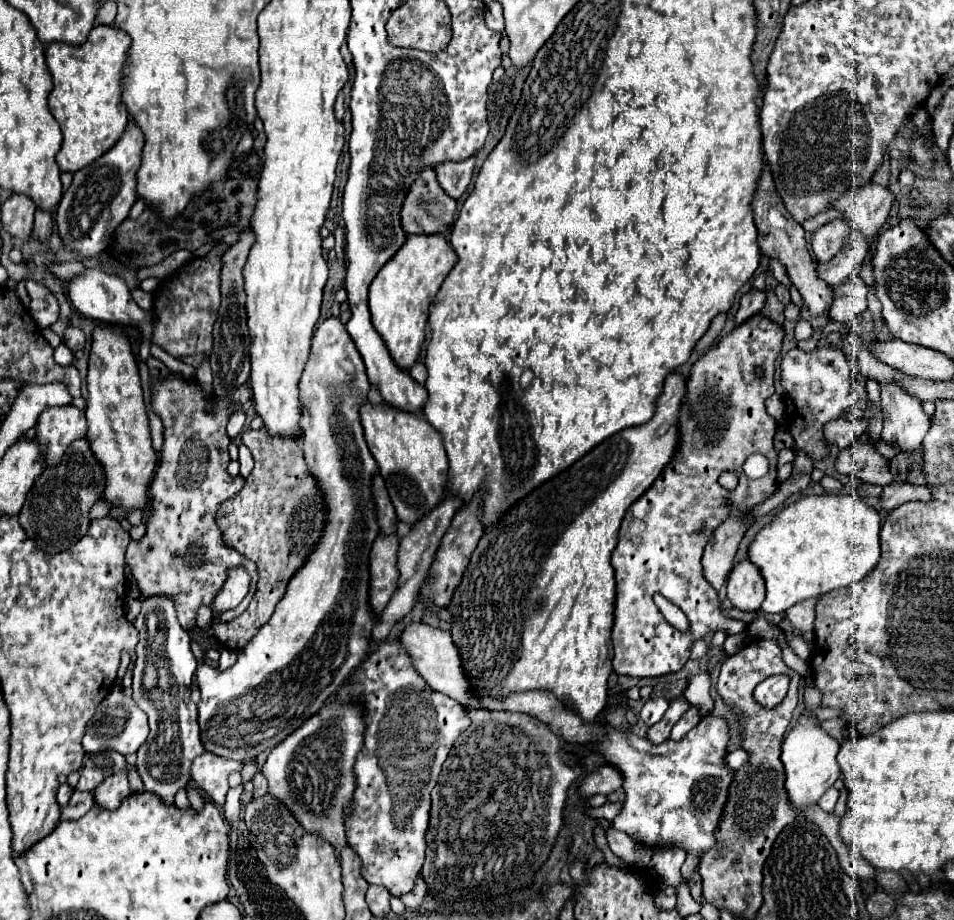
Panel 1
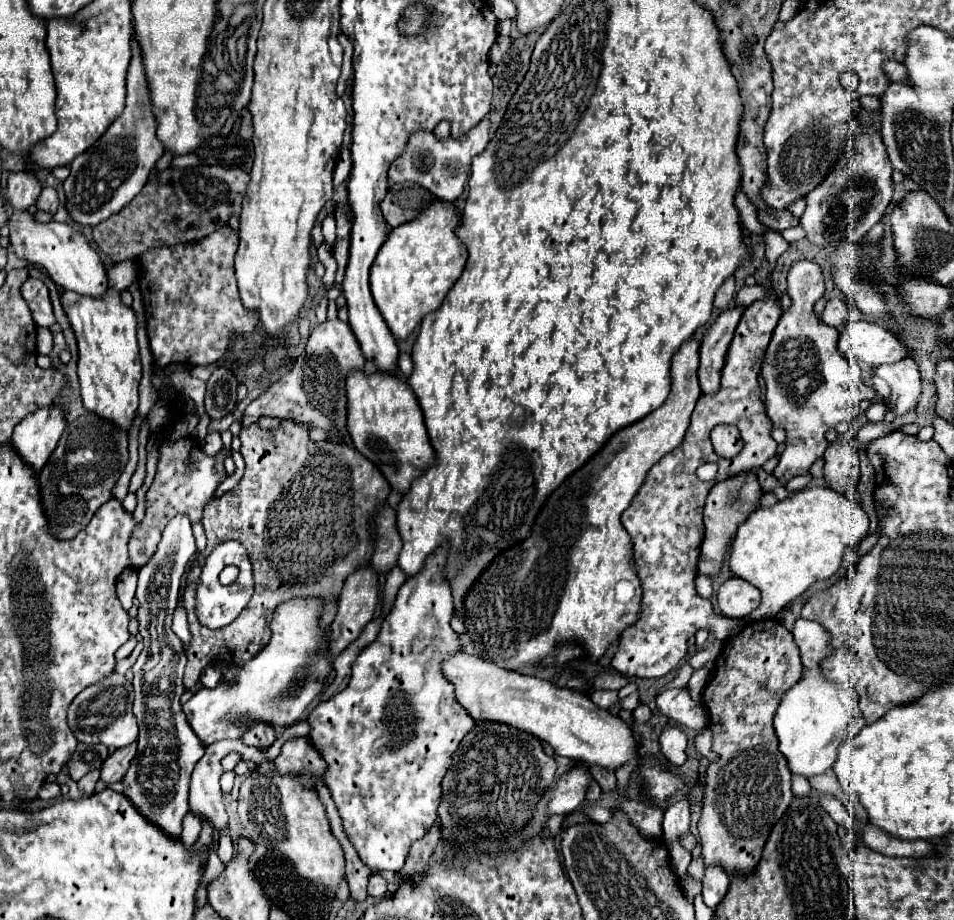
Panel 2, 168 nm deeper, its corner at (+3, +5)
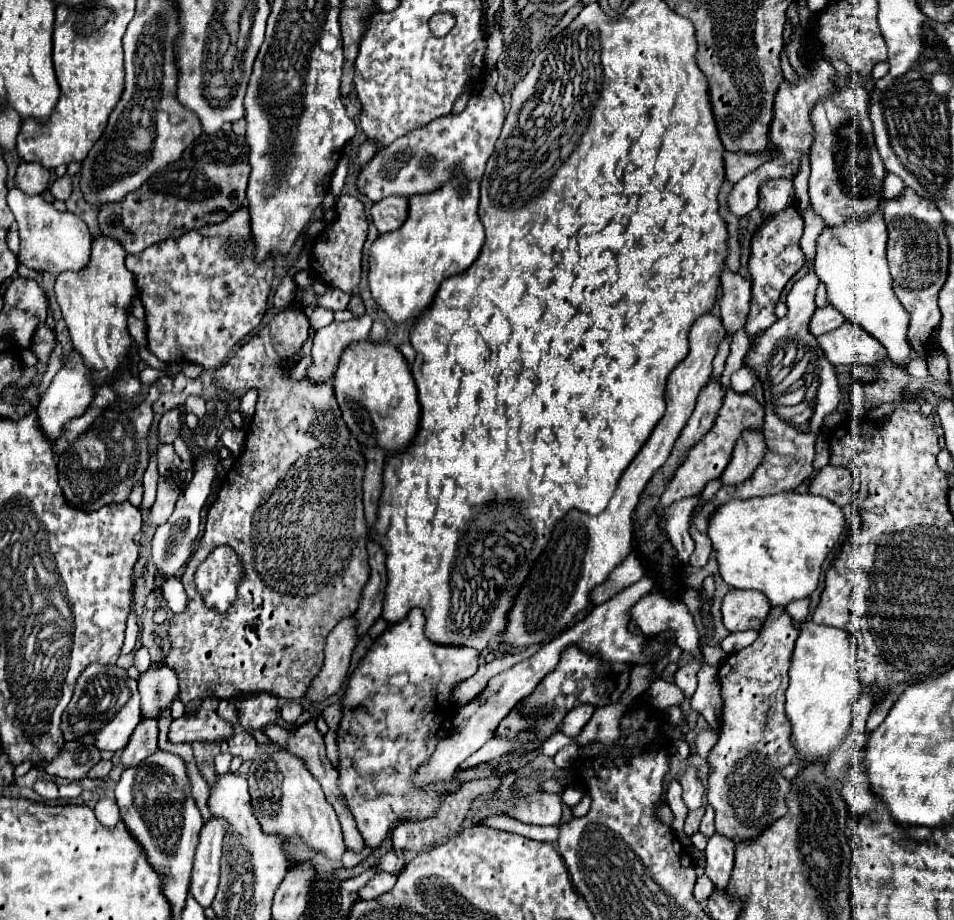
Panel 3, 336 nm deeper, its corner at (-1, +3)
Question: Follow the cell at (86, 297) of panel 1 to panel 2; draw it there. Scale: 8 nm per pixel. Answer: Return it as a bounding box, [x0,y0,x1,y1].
[9,211,109,297]

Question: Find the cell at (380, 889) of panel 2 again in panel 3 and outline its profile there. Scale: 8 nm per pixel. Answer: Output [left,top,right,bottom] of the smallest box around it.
[359,873,397,899]

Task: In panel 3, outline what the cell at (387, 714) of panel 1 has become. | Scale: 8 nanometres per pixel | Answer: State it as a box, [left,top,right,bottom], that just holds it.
[339,609,479,847]

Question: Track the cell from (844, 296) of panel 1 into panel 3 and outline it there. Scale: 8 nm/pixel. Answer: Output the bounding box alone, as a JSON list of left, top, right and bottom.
[809,305,845,337]

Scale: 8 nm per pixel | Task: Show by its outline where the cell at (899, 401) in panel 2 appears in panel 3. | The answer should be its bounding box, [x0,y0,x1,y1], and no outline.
[815,209,911,361]

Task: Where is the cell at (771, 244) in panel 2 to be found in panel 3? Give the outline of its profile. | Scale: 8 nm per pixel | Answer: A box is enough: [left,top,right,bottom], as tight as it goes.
[759,179,793,217]

